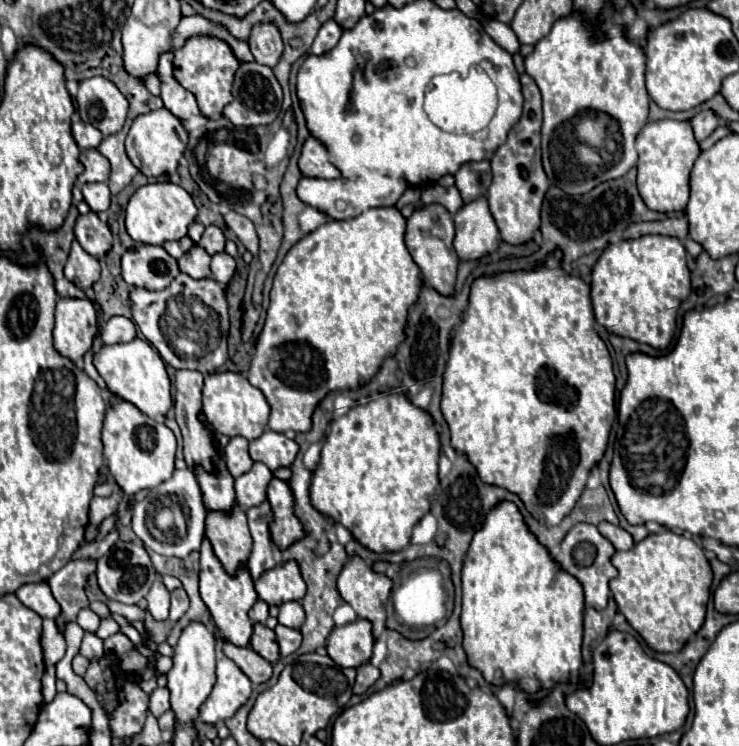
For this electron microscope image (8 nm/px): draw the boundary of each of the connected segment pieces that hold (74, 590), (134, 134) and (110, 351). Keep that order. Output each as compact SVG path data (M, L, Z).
M70 560L62 570L58 570L50 580L52 594L56 602L60 604L62 612L56 618L56 626L60 630L60 618L74 618L82 608L90 606L90 600L86 598L84 592L84 582L86 576L96 572L96 562L94 560Z
M166 108L154 110L148 114L142 114L134 120L128 136L126 136L126 154L132 160L132 164L148 178L158 178L162 174L174 174L178 168L178 160L184 154L184 148L188 144L188 134L182 126L182 122Z
M134 338L128 344L114 344L114 346L102 346L102 350L94 356L94 366L98 374L104 378L108 390L132 404L140 412L144 412L150 418L156 418L160 414L166 414L172 408L172 386L170 378L166 374L164 362L160 354L144 340Z

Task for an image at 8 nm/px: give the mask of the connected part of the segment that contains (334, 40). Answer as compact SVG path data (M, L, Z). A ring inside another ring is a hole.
M328 20L328 22L320 28L318 36L314 38L314 44L312 44L312 48L310 48L310 54L320 56L320 54L332 50L332 48L338 44L340 36L342 36L342 28L340 28L334 20Z

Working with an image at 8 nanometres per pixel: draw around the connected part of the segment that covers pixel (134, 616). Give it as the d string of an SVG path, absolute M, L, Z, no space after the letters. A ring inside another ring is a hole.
M108 600L107 606L112 613L120 614L129 621L144 621L145 612L136 605L125 605L114 600Z

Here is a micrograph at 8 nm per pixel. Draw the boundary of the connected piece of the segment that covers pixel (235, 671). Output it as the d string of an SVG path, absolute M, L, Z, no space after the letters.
M223 654L216 660L216 686L200 706L200 722L216 724L232 718L252 694L250 678Z

